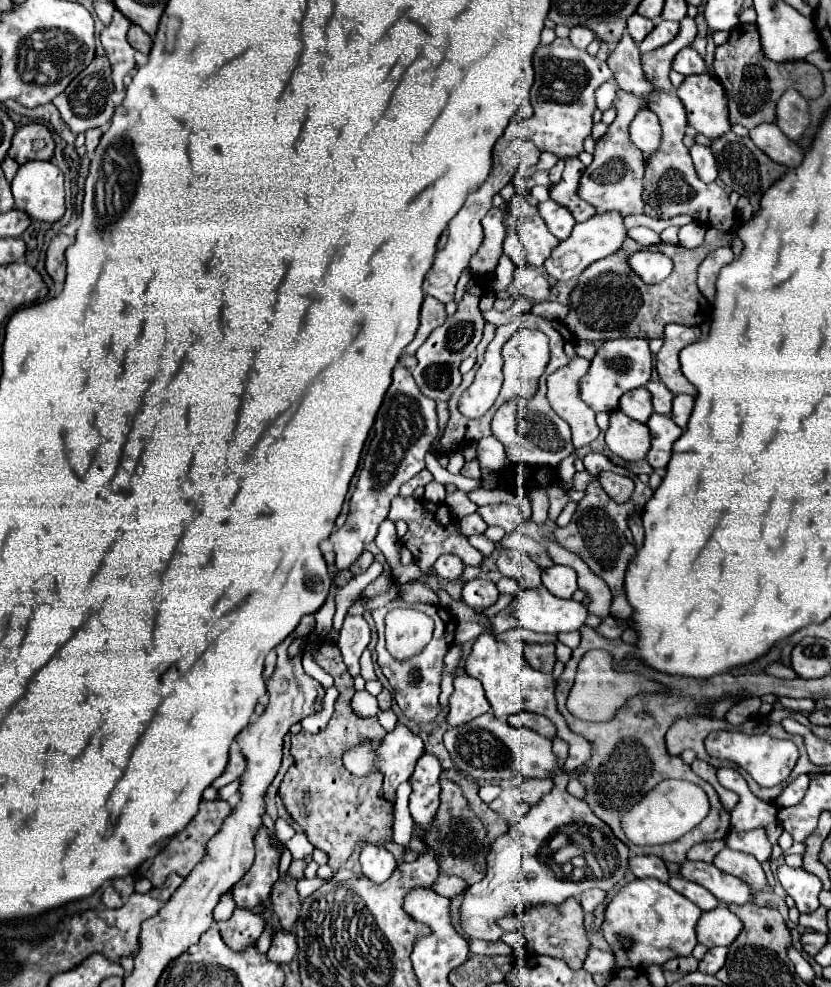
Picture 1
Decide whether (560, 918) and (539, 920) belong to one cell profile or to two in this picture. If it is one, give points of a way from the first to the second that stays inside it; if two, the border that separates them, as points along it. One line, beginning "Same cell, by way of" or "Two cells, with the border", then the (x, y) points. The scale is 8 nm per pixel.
Same cell, by way of (550, 918)

